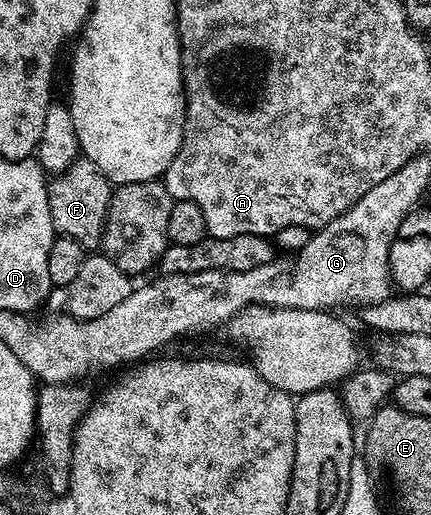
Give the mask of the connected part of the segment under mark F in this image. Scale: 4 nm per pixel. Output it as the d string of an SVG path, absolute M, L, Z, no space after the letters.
M86 158L74 160L49 184L49 214L53 218L56 233L73 238L84 249L98 249L103 238L103 224L107 220L107 211L111 205L112 191L111 181L103 177L101 170L97 170L93 162Z

